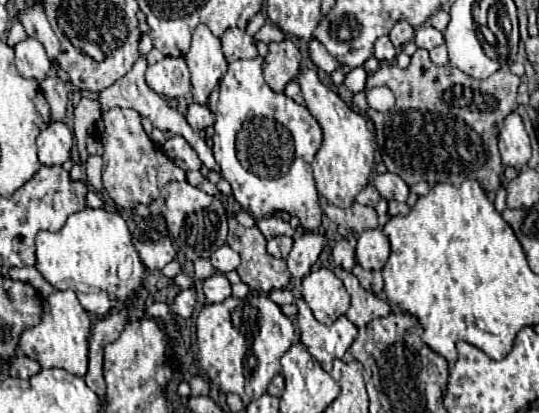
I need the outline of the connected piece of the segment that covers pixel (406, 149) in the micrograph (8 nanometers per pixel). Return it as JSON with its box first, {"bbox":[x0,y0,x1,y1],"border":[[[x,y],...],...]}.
{"bbox":[354,49,518,191],"border":[[[416,49],[408,69],[382,63],[380,69],[368,77],[366,85],[384,85],[396,97],[396,105],[380,113],[370,109],[364,93],[354,95],[354,105],[374,121],[376,143],[390,173],[396,173],[408,185],[420,181],[428,185],[460,185],[464,179],[476,179],[484,191],[496,191],[500,187],[504,165],[496,135],[502,119],[516,109],[518,75],[496,71],[484,81],[476,81],[452,65],[434,65],[426,49]]]}

